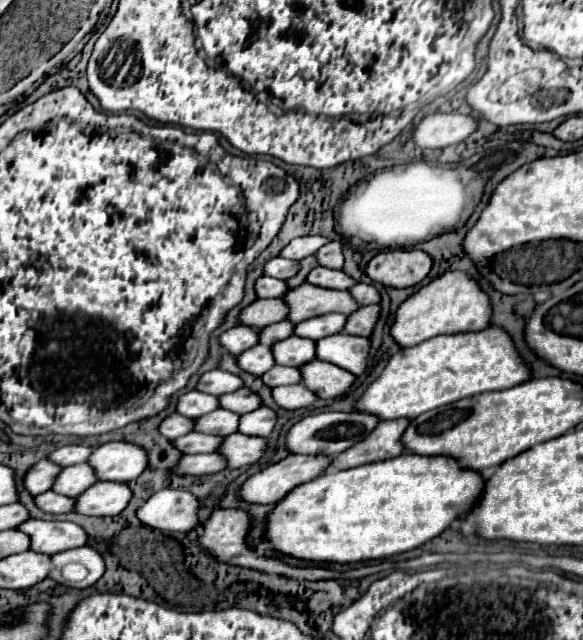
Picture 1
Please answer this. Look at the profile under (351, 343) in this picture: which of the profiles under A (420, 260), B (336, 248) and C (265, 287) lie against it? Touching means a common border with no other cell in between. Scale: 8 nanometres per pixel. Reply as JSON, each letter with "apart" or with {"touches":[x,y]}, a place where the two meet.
{"A":"apart","B":"apart","C":"apart"}

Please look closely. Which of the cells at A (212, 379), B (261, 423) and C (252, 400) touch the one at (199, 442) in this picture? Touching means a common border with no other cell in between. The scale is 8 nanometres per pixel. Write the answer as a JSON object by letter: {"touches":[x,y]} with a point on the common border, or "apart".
{"A":"apart","B":"apart","C":"apart"}

